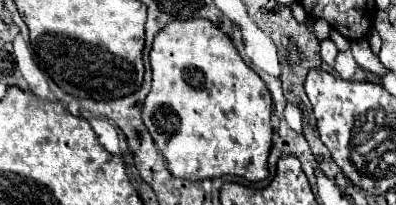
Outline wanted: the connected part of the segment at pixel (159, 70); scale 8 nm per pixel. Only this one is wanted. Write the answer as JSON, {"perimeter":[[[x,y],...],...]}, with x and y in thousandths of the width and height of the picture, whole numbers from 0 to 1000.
{"perimeter":[[[520,93],[434,102],[394,180],[379,239],[384,434],[369,473],[359,580],[394,717],[424,776],[439,863],[510,883],[556,854],[601,854],[662,883],[677,854],[677,746],[687,707],[687,473],[667,395],[611,298],[571,161]]]}

